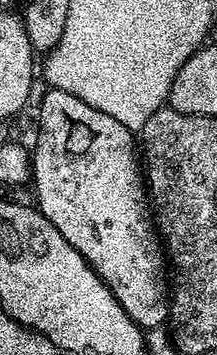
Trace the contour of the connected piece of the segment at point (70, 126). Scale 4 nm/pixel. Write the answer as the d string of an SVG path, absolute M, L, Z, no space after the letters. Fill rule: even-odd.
M52 88L46 89L46 91L41 98L41 127L37 130L37 147L34 145L31 150L33 155L31 186L37 189L36 209L40 210L41 215L47 220L51 220L51 224L55 224L55 228L59 228L59 236L63 236L63 240L67 240L67 244L71 244L71 248L75 248L75 252L79 252L79 256L83 256L83 260L87 260L89 267L101 277L103 284L107 284L107 288L115 296L115 300L119 300L123 312L127 312L127 316L131 316L131 320L136 326L141 327L145 332L155 329L156 326L165 326L169 321L171 297L171 282L167 277L167 254L163 249L162 239L155 229L150 207L147 205L147 183L143 177L142 167L139 165L139 150L135 145L134 131L123 128L123 124L119 124L119 120L107 116L107 112L99 112L95 108L91 108L91 104L83 104L83 100L79 100L79 96L71 96L71 92Z

